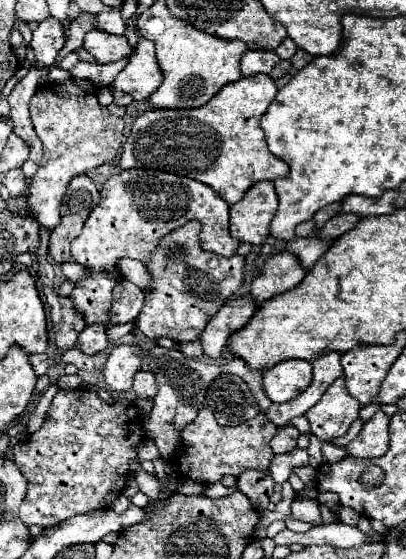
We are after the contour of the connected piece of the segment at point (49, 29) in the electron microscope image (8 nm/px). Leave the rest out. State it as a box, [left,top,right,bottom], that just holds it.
[31,21,65,65]

